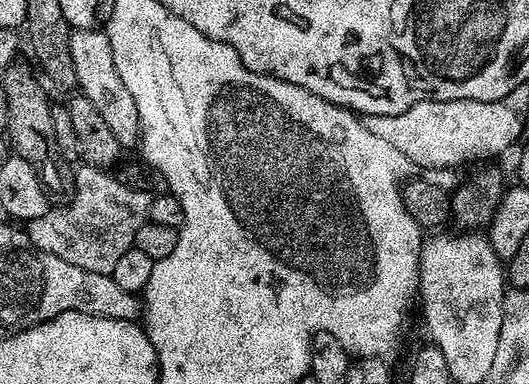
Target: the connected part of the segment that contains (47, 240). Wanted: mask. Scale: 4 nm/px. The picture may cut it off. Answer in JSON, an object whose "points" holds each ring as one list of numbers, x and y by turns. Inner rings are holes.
{"points":[[81,166,76,169,73,177,72,196,58,206,50,206,43,218,28,221,27,231,29,240,39,250,47,250,55,254,55,258,63,258,63,262,71,262,71,266,79,266,83,270,91,270,95,274,108,276,115,270,122,254,133,248,135,234,139,234,139,226,143,226,149,219,150,193,131,190,117,180,116,175,108,171]]}

